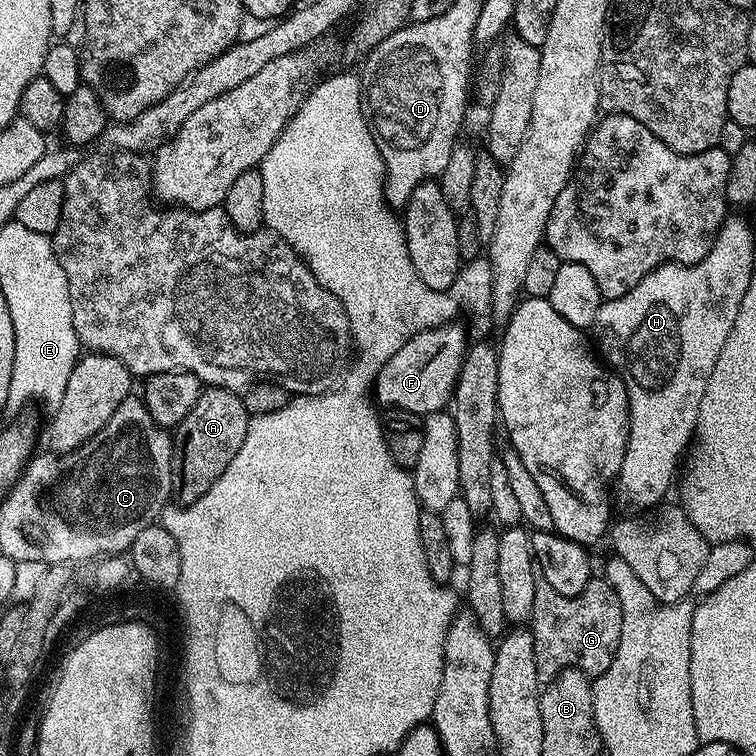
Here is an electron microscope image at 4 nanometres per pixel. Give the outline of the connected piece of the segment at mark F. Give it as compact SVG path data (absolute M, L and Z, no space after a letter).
M445 322L415 332L402 350L382 366L374 385L374 400L381 409L400 408L412 413L413 417L423 418L431 412L443 412L451 405L456 379L470 343L463 326L452 323L456 322Z

